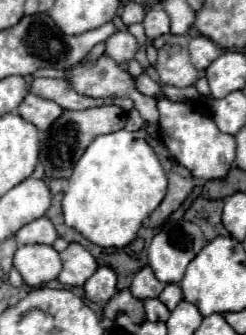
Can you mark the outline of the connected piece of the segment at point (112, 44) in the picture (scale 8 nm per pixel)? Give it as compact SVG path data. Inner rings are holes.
M117 32L107 40L107 54L119 64L133 60L137 50L139 50L139 42L129 32Z

